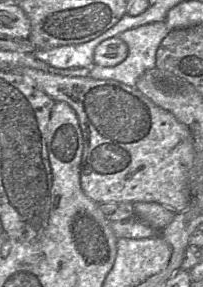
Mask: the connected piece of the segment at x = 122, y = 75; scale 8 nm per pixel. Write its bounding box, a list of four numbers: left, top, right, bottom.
[89,21,171,86]

